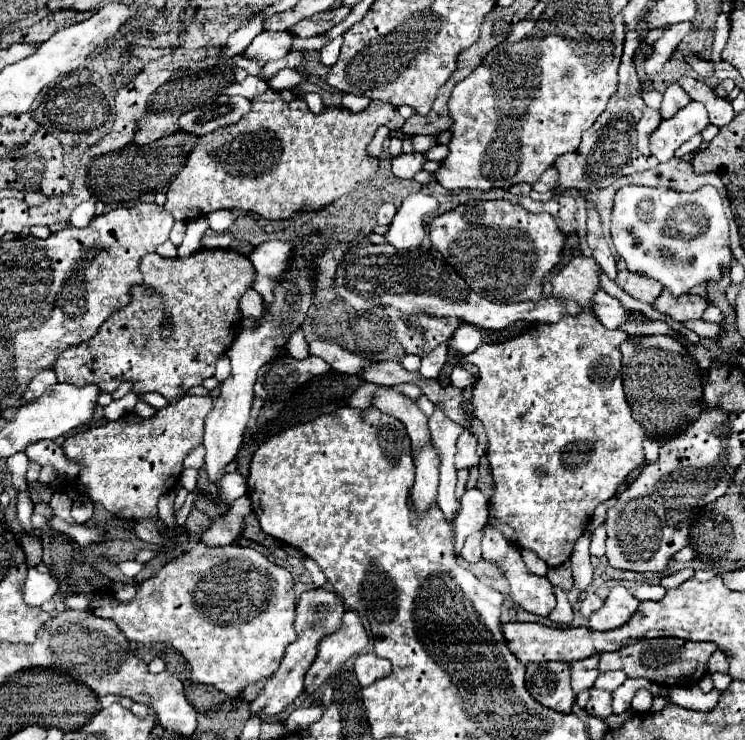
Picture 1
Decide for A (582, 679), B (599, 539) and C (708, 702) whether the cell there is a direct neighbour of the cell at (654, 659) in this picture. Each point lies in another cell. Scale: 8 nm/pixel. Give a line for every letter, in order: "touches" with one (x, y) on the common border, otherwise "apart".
A: touches (597, 664)
B: apart
C: touches (683, 686)

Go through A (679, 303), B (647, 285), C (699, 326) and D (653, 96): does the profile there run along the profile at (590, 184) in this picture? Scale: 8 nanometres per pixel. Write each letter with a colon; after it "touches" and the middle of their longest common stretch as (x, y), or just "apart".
A: apart
B: apart
C: apart
D: touches (643, 97)

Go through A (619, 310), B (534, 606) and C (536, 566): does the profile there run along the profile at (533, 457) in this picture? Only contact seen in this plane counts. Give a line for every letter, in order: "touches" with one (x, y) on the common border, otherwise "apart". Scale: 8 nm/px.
A: touches (596, 314)
B: touches (504, 536)
C: touches (536, 555)

